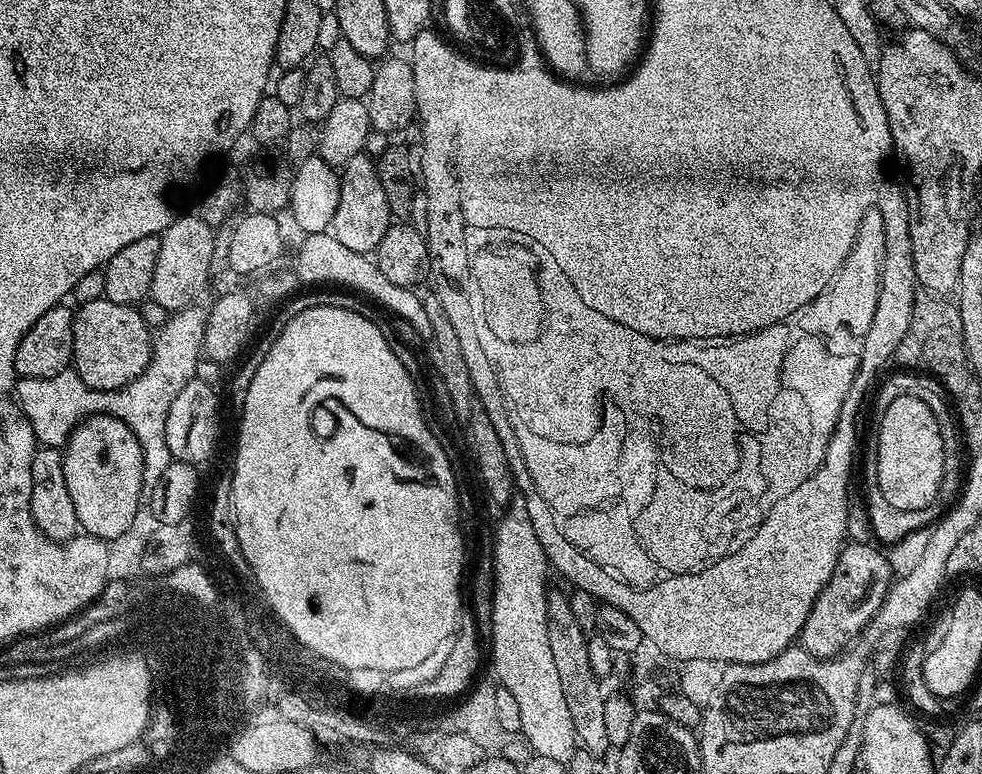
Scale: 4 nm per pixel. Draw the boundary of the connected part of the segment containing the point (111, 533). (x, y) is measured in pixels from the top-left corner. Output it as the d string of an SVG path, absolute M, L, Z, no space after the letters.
M89 416L77 428L73 428L62 455L66 488L74 502L74 510L78 514L80 528L87 535L97 536L100 540L116 542L116 533L128 525L128 520L134 519L136 512L142 507L140 496L145 495L142 446L138 442L134 430L130 430L130 426L126 422L113 416Z

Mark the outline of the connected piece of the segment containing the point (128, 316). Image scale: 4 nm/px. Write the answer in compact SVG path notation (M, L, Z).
M106 299L86 302L75 309L74 371L99 392L113 392L137 380L152 361L153 329L142 318L139 307L130 304L115 304Z

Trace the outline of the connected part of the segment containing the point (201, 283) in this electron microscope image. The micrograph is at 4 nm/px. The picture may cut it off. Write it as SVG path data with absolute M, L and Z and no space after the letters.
M198 214L177 215L172 225L160 233L158 266L154 266L154 282L150 298L158 302L169 314L179 312L193 303L192 300L208 284L212 272L212 259L216 256L217 233Z

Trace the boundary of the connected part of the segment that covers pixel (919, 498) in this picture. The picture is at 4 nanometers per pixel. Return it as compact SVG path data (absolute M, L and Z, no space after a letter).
M913 396L894 398L886 412L878 417L878 424L880 429L874 441L878 486L886 502L890 502L894 510L922 510L937 503L944 477L944 443L938 418L934 418L930 406Z

